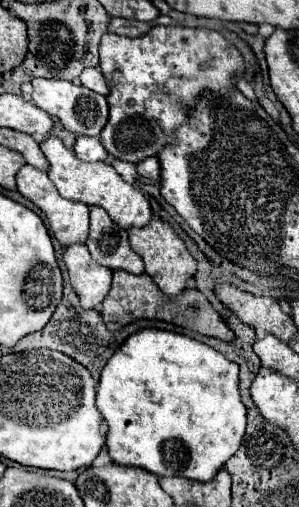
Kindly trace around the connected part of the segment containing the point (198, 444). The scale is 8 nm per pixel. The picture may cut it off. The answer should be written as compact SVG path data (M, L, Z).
M152 328L140 330L140 332L132 334L116 350L116 354L108 360L106 368L102 370L100 384L98 384L98 394L96 394L96 406L98 406L104 422L108 424L106 448L108 448L110 458L116 464L138 466L138 468L144 468L144 470L148 470L152 474L158 474L158 476L182 476L182 478L190 478L190 480L198 480L198 482L210 482L216 476L216 472L240 448L244 428L246 428L246 408L240 400L240 390L238 390L238 364L230 362L220 352L216 352L214 348L210 348L210 346L206 346L206 344L194 340L194 338L188 338L188 336L182 336L182 334L176 334L176 332L168 332L168 330L152 330Z

